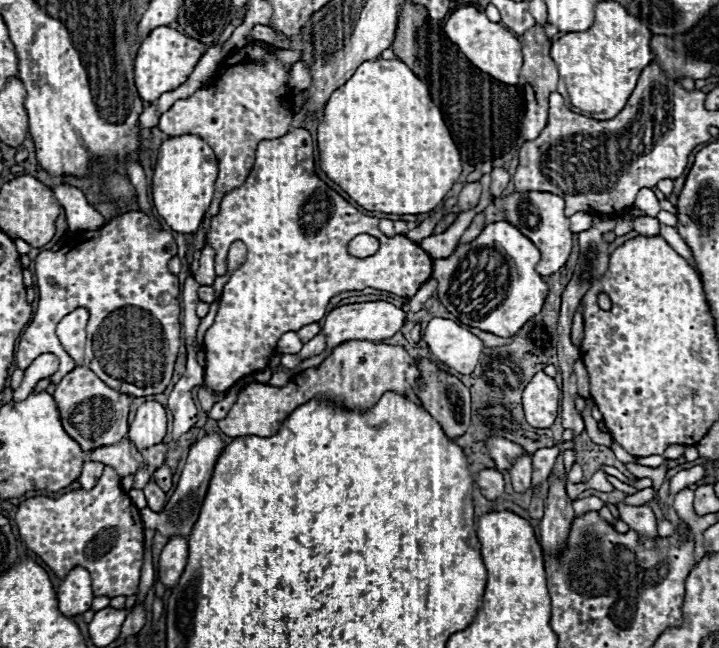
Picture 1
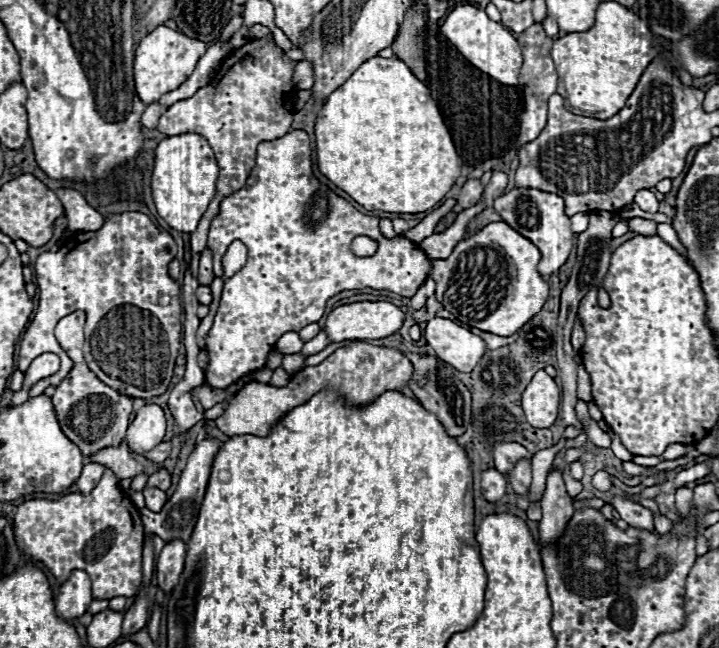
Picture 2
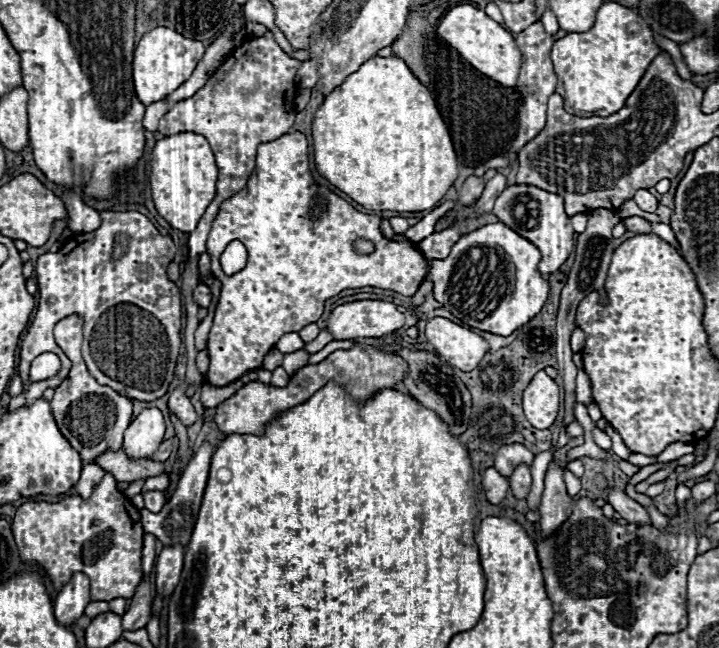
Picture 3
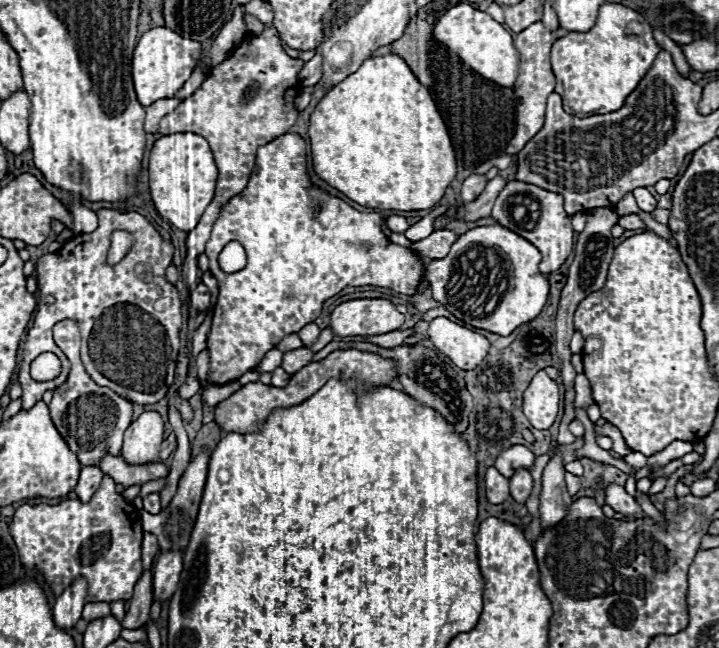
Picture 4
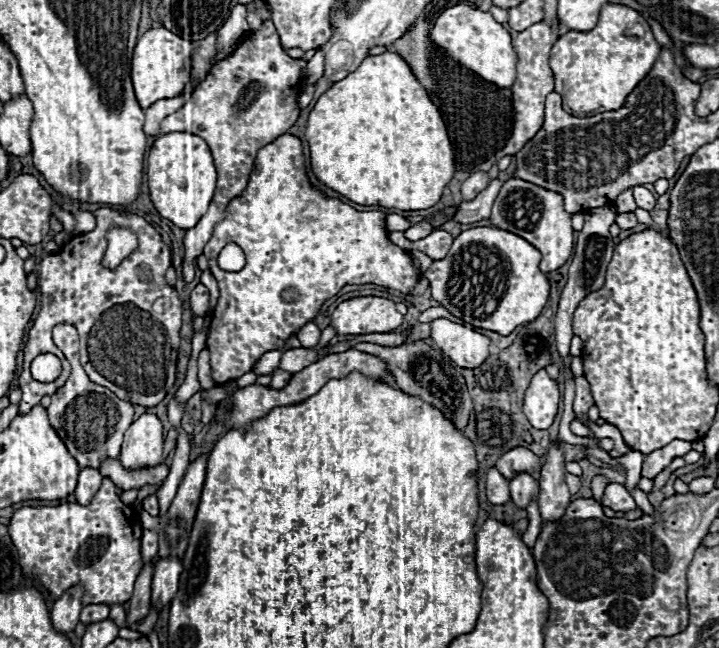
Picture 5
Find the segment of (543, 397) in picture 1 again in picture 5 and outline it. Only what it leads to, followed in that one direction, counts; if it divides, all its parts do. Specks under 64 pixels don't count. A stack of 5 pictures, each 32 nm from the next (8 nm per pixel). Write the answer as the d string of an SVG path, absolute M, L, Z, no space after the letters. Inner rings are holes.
M546 370L536 372L524 396L524 414L534 428L550 428L558 412L558 398L560 392L556 380L552 380Z

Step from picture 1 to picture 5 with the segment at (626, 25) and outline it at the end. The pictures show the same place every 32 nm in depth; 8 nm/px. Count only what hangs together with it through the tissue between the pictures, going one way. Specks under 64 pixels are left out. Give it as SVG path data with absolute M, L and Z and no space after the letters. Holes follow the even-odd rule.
M606 4L594 30L570 30L552 46L550 68L554 72L556 92L574 112L602 114L622 108L626 96L652 70L660 48L648 22L636 10L622 4Z

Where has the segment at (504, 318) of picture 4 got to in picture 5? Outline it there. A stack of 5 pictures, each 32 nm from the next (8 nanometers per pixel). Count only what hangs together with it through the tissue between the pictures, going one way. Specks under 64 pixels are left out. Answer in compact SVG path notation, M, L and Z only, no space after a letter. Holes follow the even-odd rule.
M492 226L472 228L472 230L466 230L466 232L458 234L454 238L454 244L452 244L448 256L444 260L434 260L432 266L424 272L424 276L430 280L430 292L432 292L432 296L450 314L462 318L464 322L468 322L468 324L472 324L476 328L486 328L486 330L498 332L502 336L508 336L518 326L528 324L536 316L540 316L540 312L546 306L548 294L550 294L550 284L548 284L546 274L538 268L540 258L542 258L540 252L532 244L528 244L526 240L520 240L520 236L512 236L512 232L504 232L504 230L492 228ZM496 250L498 250L498 254L506 256L506 264L510 268L506 268L506 270L494 270L496 264L502 266L500 262L504 262L504 260L498 258Z

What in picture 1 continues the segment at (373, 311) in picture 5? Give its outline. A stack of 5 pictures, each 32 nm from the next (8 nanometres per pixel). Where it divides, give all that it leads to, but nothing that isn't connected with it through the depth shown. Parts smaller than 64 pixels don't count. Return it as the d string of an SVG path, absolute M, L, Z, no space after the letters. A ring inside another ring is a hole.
M358 302L358 304L346 304L340 308L334 308L322 326L322 334L326 336L328 348L334 348L348 340L384 340L394 336L402 324L404 324L404 310L396 308L390 302Z

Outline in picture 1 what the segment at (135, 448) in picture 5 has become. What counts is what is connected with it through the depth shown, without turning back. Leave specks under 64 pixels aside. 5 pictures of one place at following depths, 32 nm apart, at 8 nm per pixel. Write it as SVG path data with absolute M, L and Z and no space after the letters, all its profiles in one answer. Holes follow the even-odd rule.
M144 402L128 428L128 440L136 450L146 450L156 446L166 436L166 412L158 402Z

